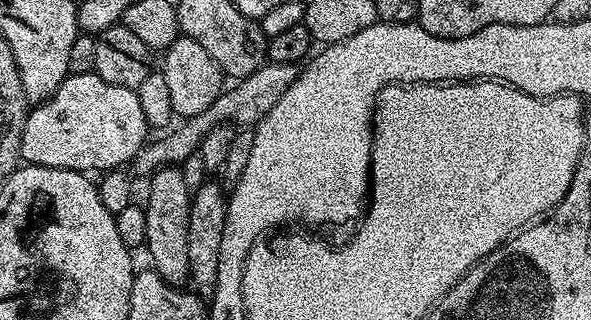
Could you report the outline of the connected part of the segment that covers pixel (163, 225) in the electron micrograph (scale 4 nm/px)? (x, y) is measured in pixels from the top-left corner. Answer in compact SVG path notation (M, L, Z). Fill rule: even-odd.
M165 166L157 170L148 179L149 199L143 202L147 216L147 236L144 249L149 250L152 269L157 275L167 280L167 284L184 287L189 282L189 265L187 264L187 220L189 219L189 199L191 191L187 188L187 180L183 180L183 172L175 166Z

